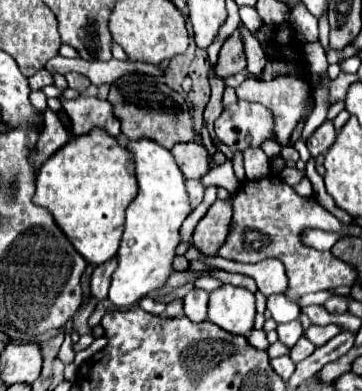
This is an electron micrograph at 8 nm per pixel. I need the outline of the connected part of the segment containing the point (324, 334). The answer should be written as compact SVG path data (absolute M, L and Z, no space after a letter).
M333 324L331 326L309 326L305 330L305 338L311 340L315 346L323 346L337 334L339 334L339 326L333 326Z

